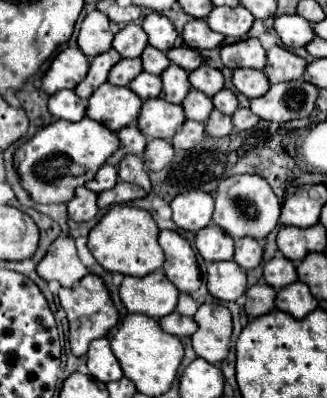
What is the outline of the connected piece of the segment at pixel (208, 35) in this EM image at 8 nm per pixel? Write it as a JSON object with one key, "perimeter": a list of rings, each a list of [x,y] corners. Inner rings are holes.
{"perimeter":[[[192,19],[190,23],[184,25],[182,39],[184,39],[184,43],[188,47],[200,51],[200,49],[214,49],[214,47],[218,47],[222,43],[224,35],[214,33],[204,19]]]}

